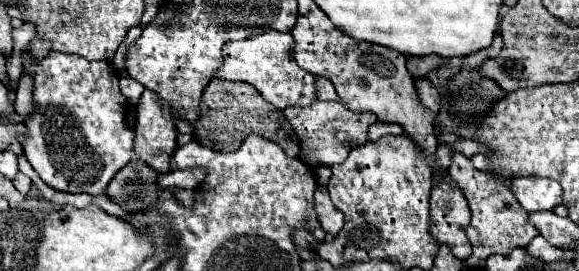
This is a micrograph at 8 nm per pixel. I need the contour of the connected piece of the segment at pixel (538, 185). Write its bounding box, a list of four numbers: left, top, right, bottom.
[511,176,563,212]

